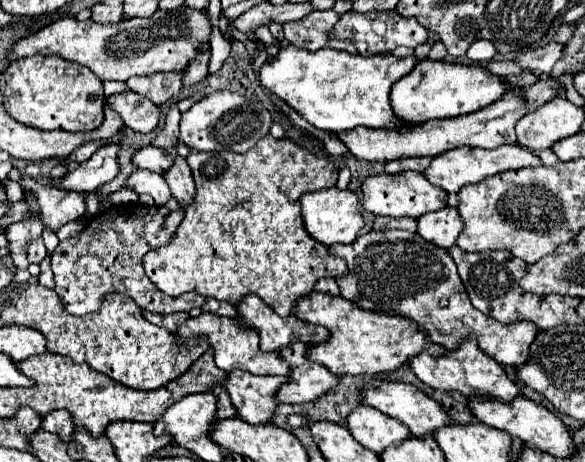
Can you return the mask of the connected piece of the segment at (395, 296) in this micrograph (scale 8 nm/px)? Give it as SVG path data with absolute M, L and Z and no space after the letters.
M370 231L352 245L332 245L330 253L344 257L348 263L348 275L336 277L340 295L362 309L408 317L424 327L434 343L440 343L448 351L456 349L464 337L470 337L486 355L502 365L518 367L528 361L530 341L538 333L536 325L530 325L530 321L502 325L472 307L450 253L422 241L418 233Z

